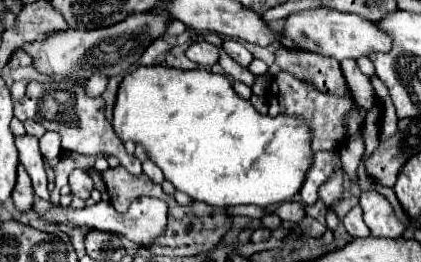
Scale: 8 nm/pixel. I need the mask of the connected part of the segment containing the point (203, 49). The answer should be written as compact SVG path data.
M201 40L201 42L191 44L187 48L185 56L199 66L213 66L213 64L219 62L219 46L213 46L213 44Z

